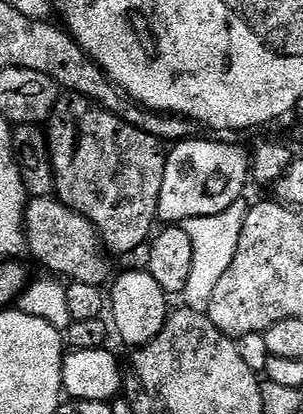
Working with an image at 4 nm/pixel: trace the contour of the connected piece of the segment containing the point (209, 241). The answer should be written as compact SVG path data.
M241 199L221 215L205 215L182 222L181 227L193 242L193 272L189 274L189 283L185 283L185 291L181 294L182 304L186 308L198 313L206 313L217 282L221 279L221 275L225 275L225 271L229 271L229 263L233 263L233 255L237 255L237 243L241 239L248 208L248 202Z

